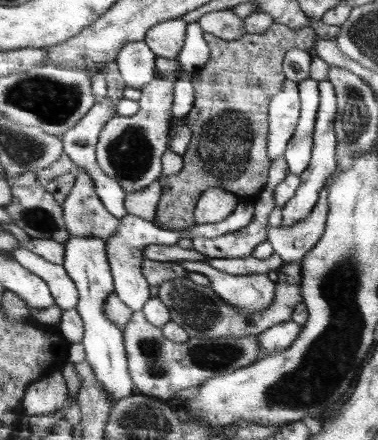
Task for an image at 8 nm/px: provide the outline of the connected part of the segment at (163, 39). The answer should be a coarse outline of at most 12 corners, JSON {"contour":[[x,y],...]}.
{"contour":[[181,17],[162,21],[142,40],[156,57],[176,59],[186,38]]}

